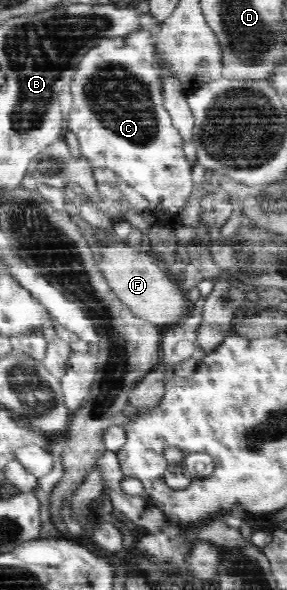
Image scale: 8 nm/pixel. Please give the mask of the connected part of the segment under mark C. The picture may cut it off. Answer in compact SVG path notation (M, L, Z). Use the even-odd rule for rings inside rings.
M137 29L125 36L103 39L95 48L83 55L69 85L72 94L72 107L69 113L69 129L79 140L80 155L90 161L92 167L113 172L129 187L148 201L149 211L162 223L174 219L187 205L196 188L191 179L193 166L183 153L184 140L172 123L167 108L164 107L164 73L157 60L153 34L148 29Z

